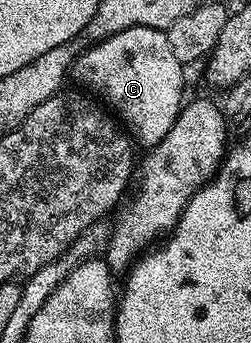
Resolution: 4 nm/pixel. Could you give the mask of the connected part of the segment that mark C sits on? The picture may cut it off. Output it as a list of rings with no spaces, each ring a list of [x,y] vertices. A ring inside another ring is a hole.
[[[127,28],[110,38],[95,41],[77,55],[74,76],[75,72],[77,82],[85,84],[80,86],[99,97],[119,117],[123,127],[145,146],[162,142],[170,134],[186,100],[185,65],[174,58],[168,33],[159,28]]]

